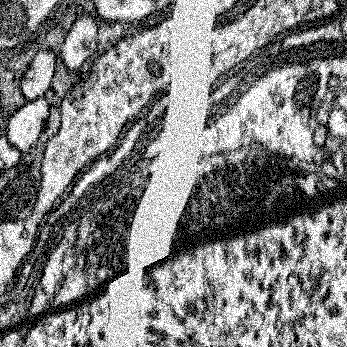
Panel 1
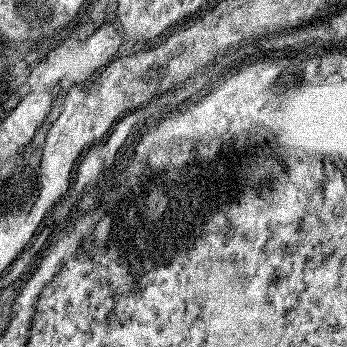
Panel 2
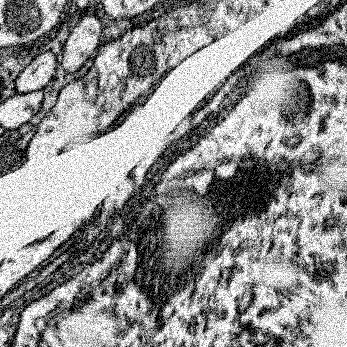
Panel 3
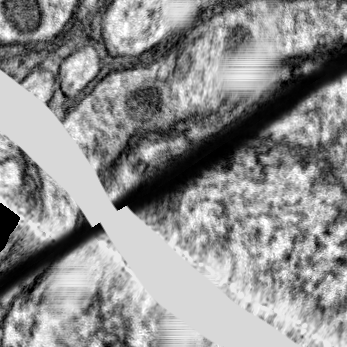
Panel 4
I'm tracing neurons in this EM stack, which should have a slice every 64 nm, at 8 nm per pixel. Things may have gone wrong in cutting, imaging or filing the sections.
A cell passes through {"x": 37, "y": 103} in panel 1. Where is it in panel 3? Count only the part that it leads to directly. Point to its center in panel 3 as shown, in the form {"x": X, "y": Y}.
{"x": 15, "y": 112}

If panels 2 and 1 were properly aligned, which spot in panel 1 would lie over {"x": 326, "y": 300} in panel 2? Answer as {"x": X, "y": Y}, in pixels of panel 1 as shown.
{"x": 324, "y": 283}

